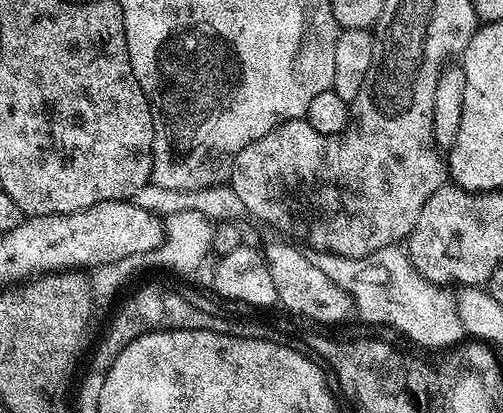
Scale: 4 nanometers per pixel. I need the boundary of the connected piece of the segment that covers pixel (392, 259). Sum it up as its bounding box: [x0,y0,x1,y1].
[308,245,465,352]

